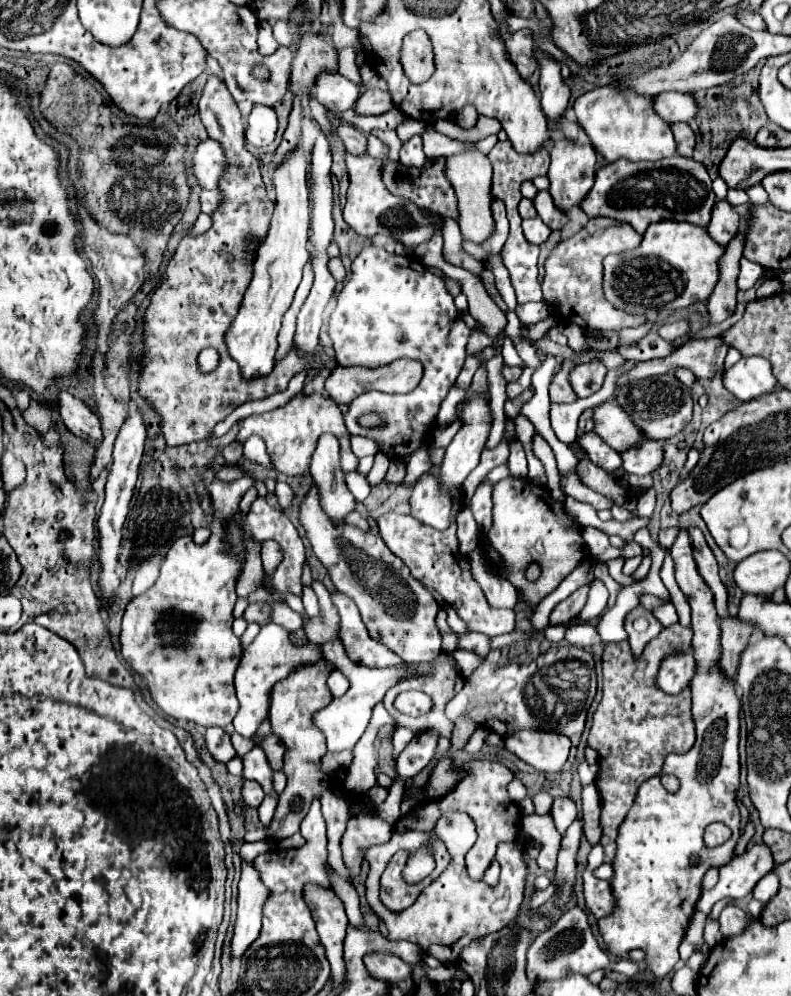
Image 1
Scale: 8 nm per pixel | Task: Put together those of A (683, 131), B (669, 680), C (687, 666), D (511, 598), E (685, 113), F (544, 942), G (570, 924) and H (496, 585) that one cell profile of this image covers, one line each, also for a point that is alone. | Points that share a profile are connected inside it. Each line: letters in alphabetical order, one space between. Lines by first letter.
A
B C
D H
E
F G

